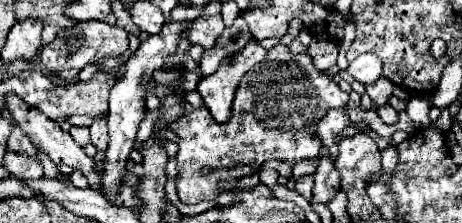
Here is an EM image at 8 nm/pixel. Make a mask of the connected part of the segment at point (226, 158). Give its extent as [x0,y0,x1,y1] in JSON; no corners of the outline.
[171,46,349,204]

